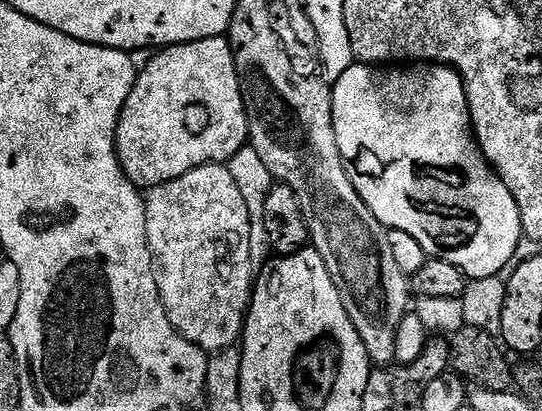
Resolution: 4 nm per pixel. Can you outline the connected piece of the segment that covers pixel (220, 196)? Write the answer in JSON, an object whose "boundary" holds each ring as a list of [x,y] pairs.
{"boundary":[[[210,163],[146,192],[147,240],[159,277],[159,292],[171,324],[202,351],[234,348],[243,338],[247,313],[256,286],[255,259],[251,256],[253,217],[227,165]]]}

